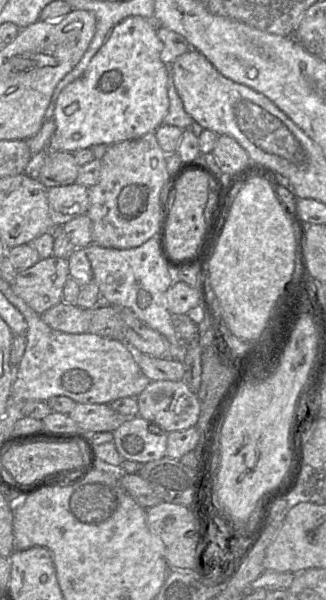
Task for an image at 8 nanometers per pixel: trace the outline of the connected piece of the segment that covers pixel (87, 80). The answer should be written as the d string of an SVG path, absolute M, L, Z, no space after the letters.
M141 16L128 17L114 27L85 72L58 96L53 117L56 130L47 149L31 157L25 175L38 179L48 152L75 153L99 144L139 139L162 125L169 98L167 68L161 60L163 43L157 36L160 27Z

